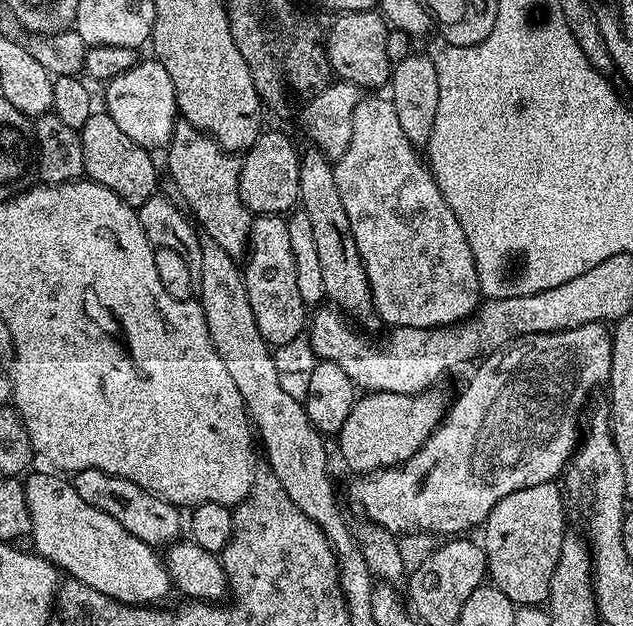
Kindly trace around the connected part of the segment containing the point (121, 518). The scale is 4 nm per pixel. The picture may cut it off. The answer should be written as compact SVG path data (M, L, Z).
M82 470L71 477L71 482L74 490L78 490L80 497L90 502L94 510L102 510L102 514L110 514L110 518L120 523L122 530L130 530L134 538L142 538L142 542L153 546L167 546L181 539L181 509L175 504L142 490L142 486L134 486L134 482L126 478L118 478L102 470Z

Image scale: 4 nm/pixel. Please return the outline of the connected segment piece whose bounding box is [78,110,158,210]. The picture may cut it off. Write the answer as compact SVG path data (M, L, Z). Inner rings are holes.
M96 110L90 118L86 118L86 126L78 129L82 138L82 158L84 159L84 176L93 180L96 184L106 186L114 194L118 194L118 198L122 198L129 206L139 209L143 206L151 196L157 195L156 188L156 164L152 161L153 153L147 148L138 146L138 142L134 142L119 127L118 122L114 122L114 118L110 118L107 111Z

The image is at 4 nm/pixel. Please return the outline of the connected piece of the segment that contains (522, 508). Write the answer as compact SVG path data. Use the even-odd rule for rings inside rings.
M559 483L526 486L526 490L506 494L484 521L482 547L488 559L488 576L513 604L540 606L547 601L554 566L558 566L558 554L562 554L566 535L564 508L566 496Z

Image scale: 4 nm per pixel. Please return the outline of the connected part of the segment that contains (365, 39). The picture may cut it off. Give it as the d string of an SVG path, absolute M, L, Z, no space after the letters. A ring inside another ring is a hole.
M379 11L342 12L326 28L328 61L341 81L354 83L361 90L380 88L392 79L394 63L387 57L386 44L390 25Z

